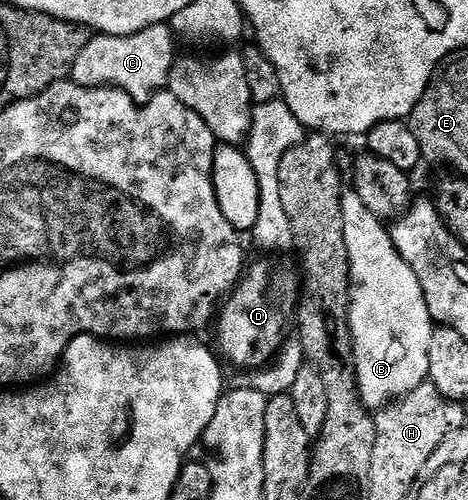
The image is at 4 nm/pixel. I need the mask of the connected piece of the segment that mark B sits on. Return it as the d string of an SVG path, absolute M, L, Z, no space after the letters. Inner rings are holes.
M354 191L344 192L341 199L341 219L345 223L345 247L349 251L351 272L351 302L347 308L347 322L351 332L351 360L355 366L355 382L359 384L359 398L363 406L378 411L392 401L421 387L429 378L429 339L436 326L425 303L421 283L413 275L413 267L401 259L393 243L388 226L379 220Z

